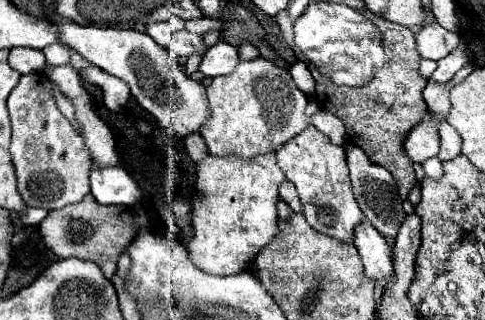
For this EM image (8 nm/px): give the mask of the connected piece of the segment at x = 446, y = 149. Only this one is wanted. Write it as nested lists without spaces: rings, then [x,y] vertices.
[[[439,123],[437,127],[439,127],[439,137],[441,137],[439,159],[441,161],[451,161],[457,155],[461,155],[461,137],[459,137],[459,133],[449,123]]]

